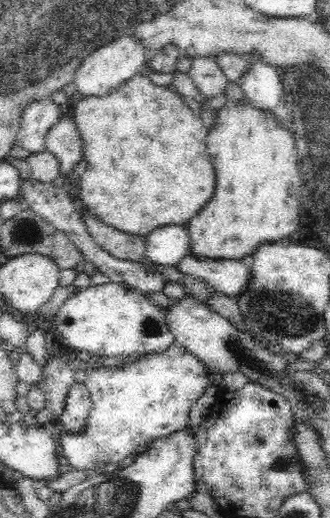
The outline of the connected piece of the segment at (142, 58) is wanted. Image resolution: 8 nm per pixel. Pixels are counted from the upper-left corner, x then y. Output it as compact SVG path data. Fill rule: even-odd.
M123 36L109 42L107 46L101 46L97 48L93 54L89 54L81 66L77 68L77 72L74 74L74 84L77 87L77 91L84 97L89 96L107 96L111 94L113 90L116 90L125 82L129 80L133 75L140 74L141 67L146 64L146 60L149 57L149 53L143 47L143 44L139 44L134 36Z

